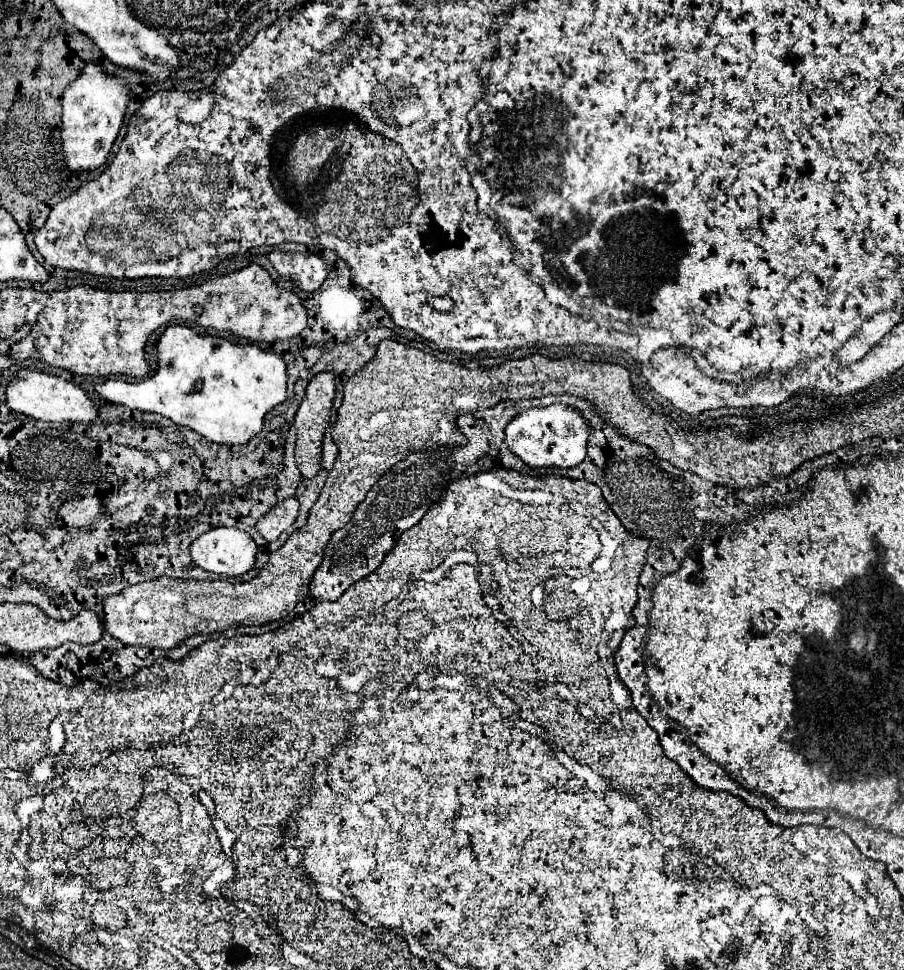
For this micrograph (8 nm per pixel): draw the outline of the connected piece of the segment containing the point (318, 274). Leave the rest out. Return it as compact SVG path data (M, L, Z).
M274 250L268 260L282 278L292 280L302 292L314 292L328 276L328 264L314 254L292 254Z

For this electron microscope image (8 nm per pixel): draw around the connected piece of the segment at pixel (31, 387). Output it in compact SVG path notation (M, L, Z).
M22 368L14 374L6 388L6 406L24 416L46 420L46 422L92 422L98 414L94 402L76 384L62 380L54 374L42 372L38 368Z

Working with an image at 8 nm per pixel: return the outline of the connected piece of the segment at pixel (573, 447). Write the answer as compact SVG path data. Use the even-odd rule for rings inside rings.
M552 404L548 408L530 408L518 414L506 426L504 442L508 450L530 468L574 468L586 456L588 434L588 426L578 412L564 404Z

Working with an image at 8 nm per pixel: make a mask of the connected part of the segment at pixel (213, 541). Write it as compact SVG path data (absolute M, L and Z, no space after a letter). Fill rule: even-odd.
M212 528L192 542L190 554L194 564L208 572L240 576L254 566L256 544L238 528Z

